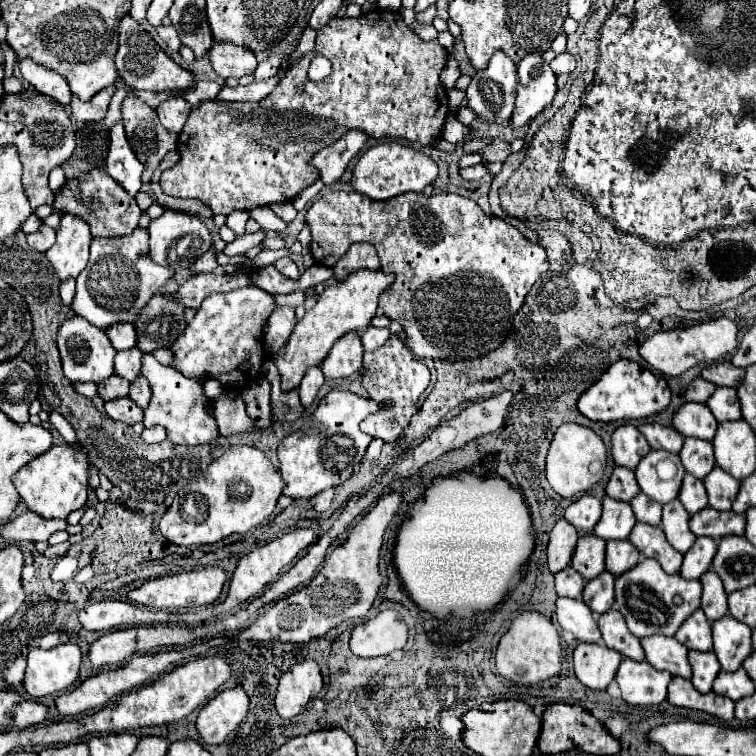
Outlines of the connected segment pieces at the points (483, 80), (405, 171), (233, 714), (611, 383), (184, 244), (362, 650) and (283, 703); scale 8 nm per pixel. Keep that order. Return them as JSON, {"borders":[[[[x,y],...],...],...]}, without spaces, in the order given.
{"borders":[[[[493,54],[489,66],[471,78],[467,88],[469,108],[477,120],[487,124],[509,122],[513,114],[513,102],[517,96],[517,72],[511,58],[505,54]]],[[[389,142],[369,148],[353,168],[351,186],[355,192],[361,192],[373,200],[389,200],[405,192],[423,192],[425,186],[433,184],[437,178],[437,164],[423,152],[417,152],[409,146]]],[[[231,688],[211,698],[197,714],[197,732],[205,744],[221,744],[237,728],[249,710],[249,698],[243,688]]],[[[619,360],[607,368],[607,372],[591,384],[577,400],[579,412],[593,422],[617,422],[617,420],[639,420],[661,412],[671,400],[669,386],[663,378],[657,378],[637,362]]],[[[165,210],[163,216],[151,220],[149,224],[149,256],[159,266],[167,266],[173,270],[179,270],[181,266],[193,262],[197,256],[201,256],[211,246],[211,236],[207,226],[201,222],[201,218],[191,214],[181,214],[173,210]]],[[[383,610],[373,620],[357,624],[351,632],[351,652],[361,658],[387,656],[401,650],[407,642],[407,624],[395,610]]],[[[303,660],[279,678],[275,710],[281,718],[295,718],[321,692],[323,678],[317,662]]]]}

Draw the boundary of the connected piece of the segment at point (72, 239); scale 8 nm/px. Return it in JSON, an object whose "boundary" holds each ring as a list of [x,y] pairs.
{"boundary":[[[65,214],[57,230],[57,242],[45,252],[61,280],[77,278],[89,258],[91,232],[89,224],[79,216]]]}

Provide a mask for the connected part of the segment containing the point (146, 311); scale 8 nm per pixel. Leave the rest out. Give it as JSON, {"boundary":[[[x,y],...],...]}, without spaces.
{"boundary":[[[153,296],[139,312],[133,326],[137,330],[137,348],[141,352],[153,352],[157,348],[167,348],[187,324],[177,302],[169,296]]]}

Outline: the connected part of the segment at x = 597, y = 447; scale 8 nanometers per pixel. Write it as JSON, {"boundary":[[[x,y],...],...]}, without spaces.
{"boundary":[[[573,422],[561,424],[547,452],[547,480],[551,488],[563,498],[581,496],[581,494],[587,494],[601,480],[605,462],[607,462],[605,444],[591,428],[585,428]]]}

